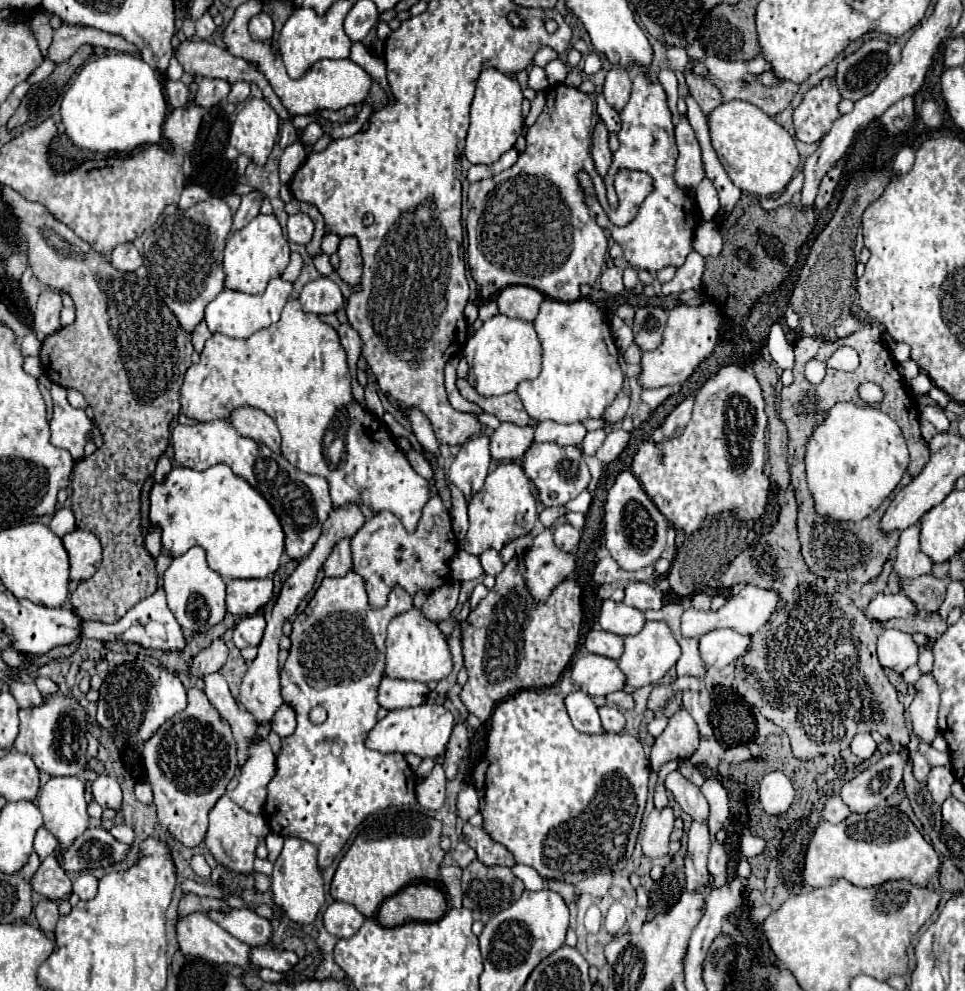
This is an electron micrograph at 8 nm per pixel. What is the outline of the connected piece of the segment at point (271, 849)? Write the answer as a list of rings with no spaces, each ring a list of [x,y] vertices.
[[[270,832],[266,836],[266,846],[268,846],[268,860],[274,862],[282,852],[282,836],[274,836],[274,832]]]

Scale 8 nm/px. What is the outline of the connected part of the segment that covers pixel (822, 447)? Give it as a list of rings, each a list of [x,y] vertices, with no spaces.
[[[850,402],[836,404],[828,418],[814,430],[806,448],[808,488],[816,502],[816,512],[834,520],[862,520],[872,514],[902,480],[908,466],[908,448],[898,424],[872,406],[856,406]]]

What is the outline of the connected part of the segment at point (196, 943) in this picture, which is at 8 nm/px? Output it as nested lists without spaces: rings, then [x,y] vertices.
[[[202,912],[180,916],[174,924],[180,950],[186,956],[200,956],[216,964],[244,966],[250,962],[250,948],[230,936]]]

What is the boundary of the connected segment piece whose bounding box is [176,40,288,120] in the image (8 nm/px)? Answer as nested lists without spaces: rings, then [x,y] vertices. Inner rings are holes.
[[[206,40],[182,42],[180,48],[176,50],[176,58],[178,58],[178,62],[182,64],[184,72],[188,72],[188,74],[198,74],[198,76],[206,76],[206,78],[222,78],[222,80],[226,80],[226,82],[230,82],[230,84],[240,82],[240,80],[254,82],[254,84],[262,90],[262,94],[264,94],[264,98],[268,100],[268,104],[278,112],[278,116],[284,118],[284,120],[288,120],[288,110],[282,106],[280,98],[276,96],[276,92],[274,92],[272,86],[268,84],[266,76],[256,68],[256,64],[252,64],[252,62],[248,62],[248,60],[244,60],[244,58],[236,58],[236,56],[232,56],[230,52],[226,52],[226,48],[220,48],[220,46],[210,44],[210,42],[206,42]]]

